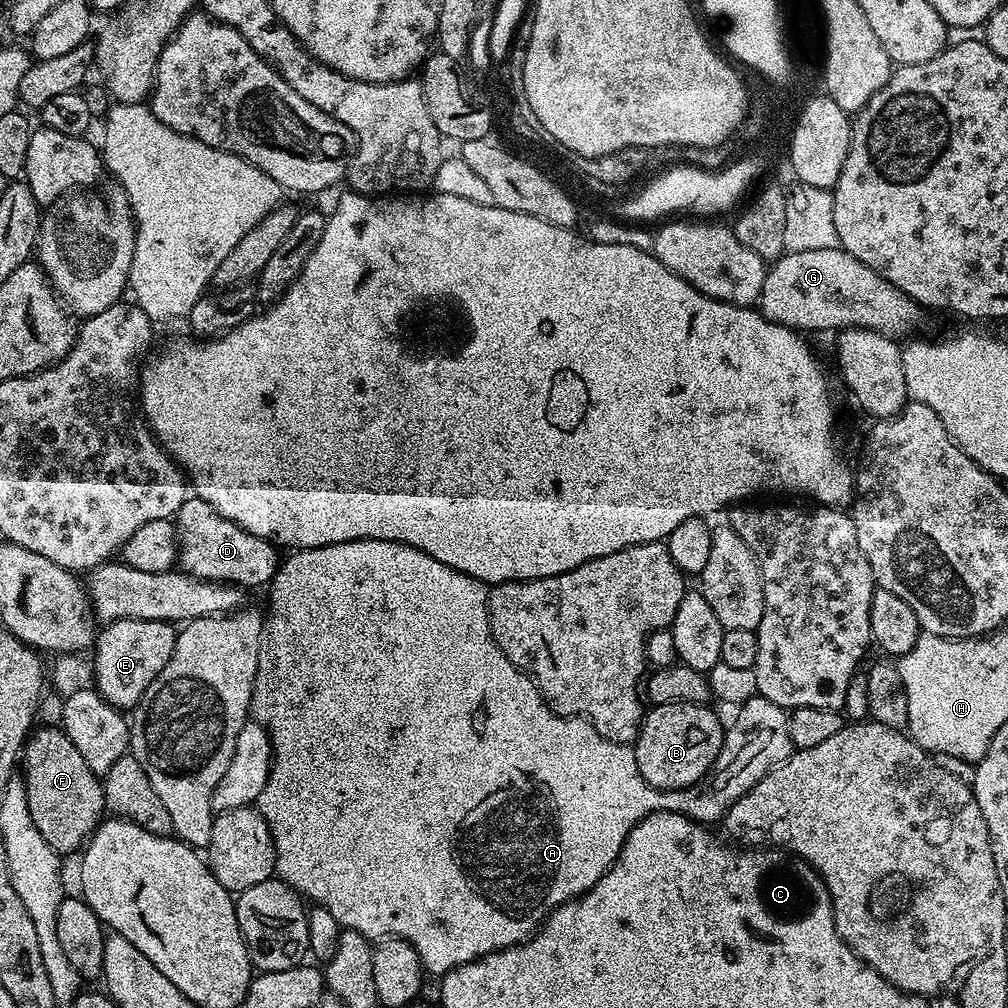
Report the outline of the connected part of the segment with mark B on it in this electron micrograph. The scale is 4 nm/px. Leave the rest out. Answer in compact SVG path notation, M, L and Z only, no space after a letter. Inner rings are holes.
M657 704L645 711L640 721L640 733L634 741L638 770L650 786L658 789L688 788L703 780L712 768L712 763L724 745L725 725L711 712L711 707L702 704Z

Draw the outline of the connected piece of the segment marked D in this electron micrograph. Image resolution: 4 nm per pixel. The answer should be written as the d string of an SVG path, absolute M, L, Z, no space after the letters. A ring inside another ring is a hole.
M195 494L182 502L174 523L178 533L179 571L198 580L209 580L212 584L235 584L241 590L263 589L271 585L282 556L268 540L242 530L242 526L228 518L222 518L214 506Z

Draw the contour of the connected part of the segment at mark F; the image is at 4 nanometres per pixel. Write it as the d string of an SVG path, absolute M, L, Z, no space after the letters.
M40 726L29 735L22 749L22 772L23 768L26 803L38 834L57 854L79 853L106 816L101 777L86 766L74 742L56 726Z

